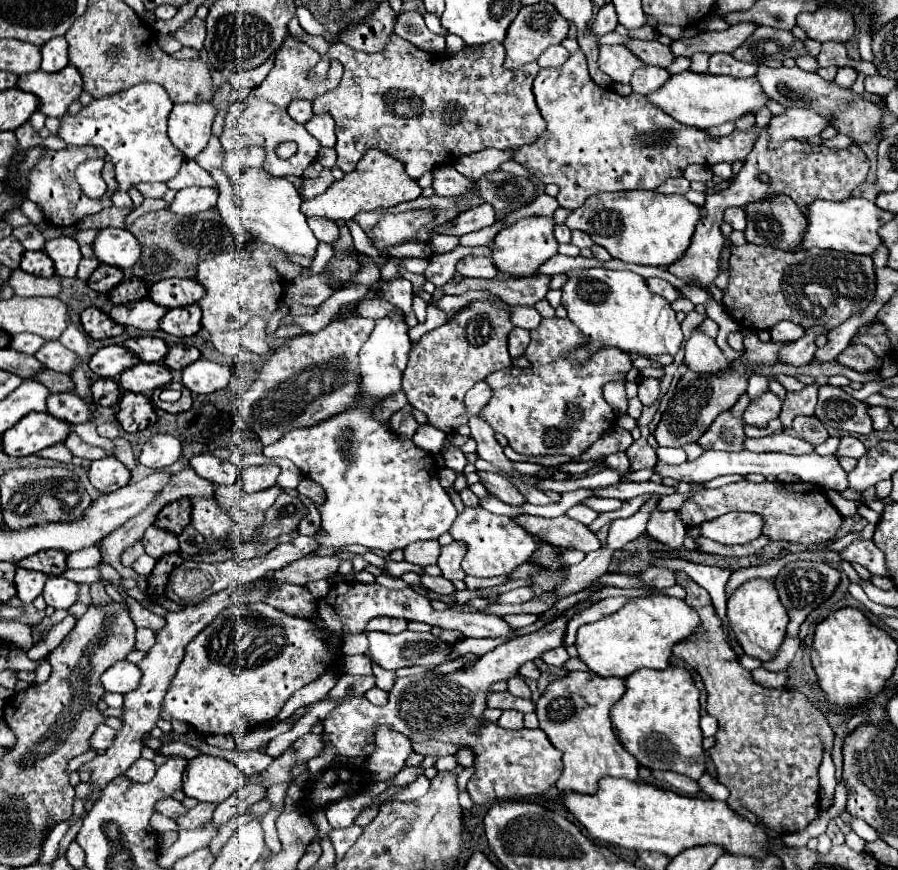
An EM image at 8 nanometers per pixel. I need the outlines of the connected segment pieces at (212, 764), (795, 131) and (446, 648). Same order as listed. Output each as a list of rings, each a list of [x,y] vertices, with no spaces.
[[[211,755],[191,759],[183,777],[183,793],[209,803],[223,803],[243,785],[245,775],[233,763]]]
[[[787,109],[783,115],[771,117],[771,149],[783,145],[787,139],[809,139],[821,135],[825,127],[831,125],[831,117],[823,117],[813,109]]]
[[[367,631],[369,639],[369,655],[383,669],[399,669],[399,667],[435,667],[451,661],[449,655],[453,645],[441,641],[433,633],[413,633],[403,631],[397,635],[383,631]]]

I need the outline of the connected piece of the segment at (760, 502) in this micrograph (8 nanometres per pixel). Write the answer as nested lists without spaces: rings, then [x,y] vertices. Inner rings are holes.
[[[739,481],[719,489],[703,489],[695,497],[691,497],[681,509],[681,517],[687,527],[701,525],[703,521],[711,521],[731,511],[751,511],[767,517],[767,535],[769,539],[787,539],[799,541],[803,545],[817,545],[829,543],[835,539],[835,531],[839,529],[843,517],[839,511],[827,501],[823,489],[811,483],[753,483],[753,481]]]

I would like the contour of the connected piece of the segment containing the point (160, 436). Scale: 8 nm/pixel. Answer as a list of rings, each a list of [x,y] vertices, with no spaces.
[[[157,433],[141,449],[139,461],[151,469],[163,469],[173,465],[183,453],[183,443],[171,433]]]

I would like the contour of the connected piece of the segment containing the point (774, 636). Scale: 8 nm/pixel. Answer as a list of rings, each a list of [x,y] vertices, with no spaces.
[[[751,579],[751,581],[743,583],[739,589],[735,589],[735,593],[729,597],[727,621],[729,621],[733,635],[737,637],[739,645],[743,647],[743,651],[749,657],[759,659],[761,663],[767,663],[767,661],[775,659],[775,655],[777,655],[785,635],[787,635],[789,617],[787,617],[787,611],[777,597],[773,581]]]

